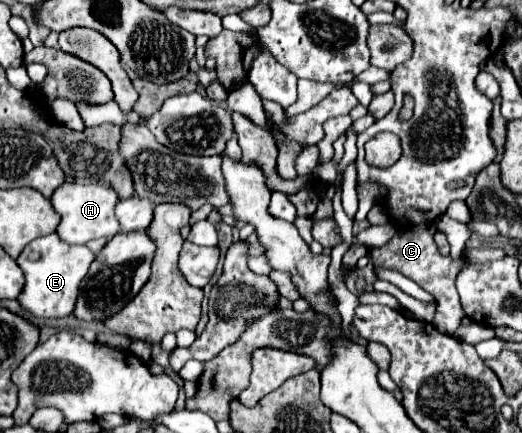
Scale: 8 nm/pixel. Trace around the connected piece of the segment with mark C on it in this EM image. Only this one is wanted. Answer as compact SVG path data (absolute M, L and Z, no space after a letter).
M434 222L400 228L390 238L388 244L384 244L380 248L370 248L370 258L372 258L372 262L376 266L392 268L392 270L402 272L406 278L414 280L422 290L432 294L436 298L437 306L433 320L434 326L442 334L454 335L456 329L460 326L460 320L466 316L460 302L458 290L456 290L456 276L468 262L464 258L452 260L450 256L442 256L438 252L438 246L436 246L432 236L434 236Z

